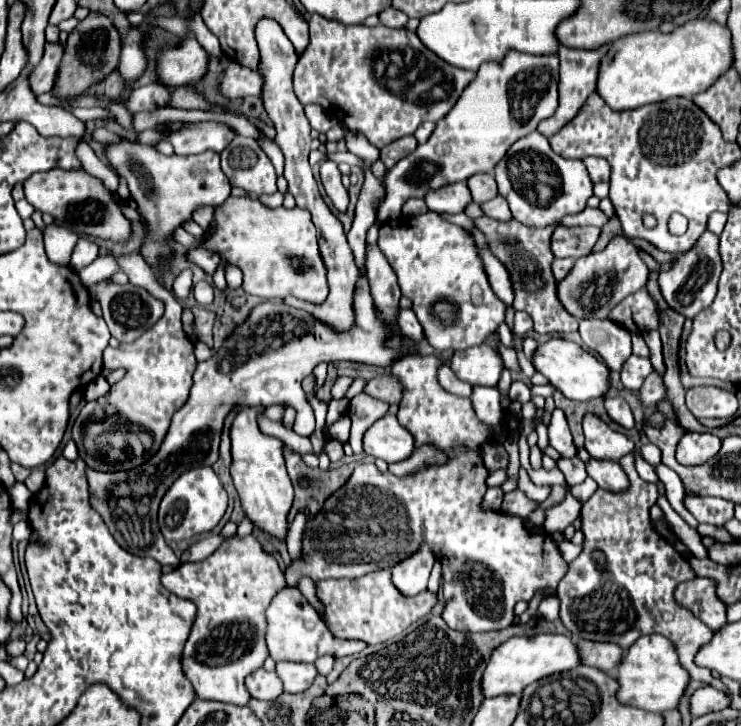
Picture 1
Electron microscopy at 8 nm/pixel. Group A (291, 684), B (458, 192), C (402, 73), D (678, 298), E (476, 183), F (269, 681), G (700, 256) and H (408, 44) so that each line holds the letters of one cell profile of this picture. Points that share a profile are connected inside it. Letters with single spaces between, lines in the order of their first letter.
A
B
C H
D G
E
F

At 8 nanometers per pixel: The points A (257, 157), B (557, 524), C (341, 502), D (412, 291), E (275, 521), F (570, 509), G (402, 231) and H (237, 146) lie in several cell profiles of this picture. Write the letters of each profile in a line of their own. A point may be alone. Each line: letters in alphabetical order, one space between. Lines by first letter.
A H
B F
C
D G
E

